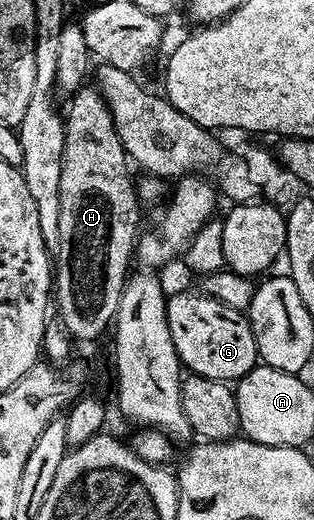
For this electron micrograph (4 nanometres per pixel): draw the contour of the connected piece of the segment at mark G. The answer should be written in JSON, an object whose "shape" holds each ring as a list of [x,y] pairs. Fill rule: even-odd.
{"shape":[[[202,292],[171,293],[167,299],[167,322],[173,347],[180,362],[192,374],[205,379],[238,383],[260,364],[257,343],[246,316]]]}

